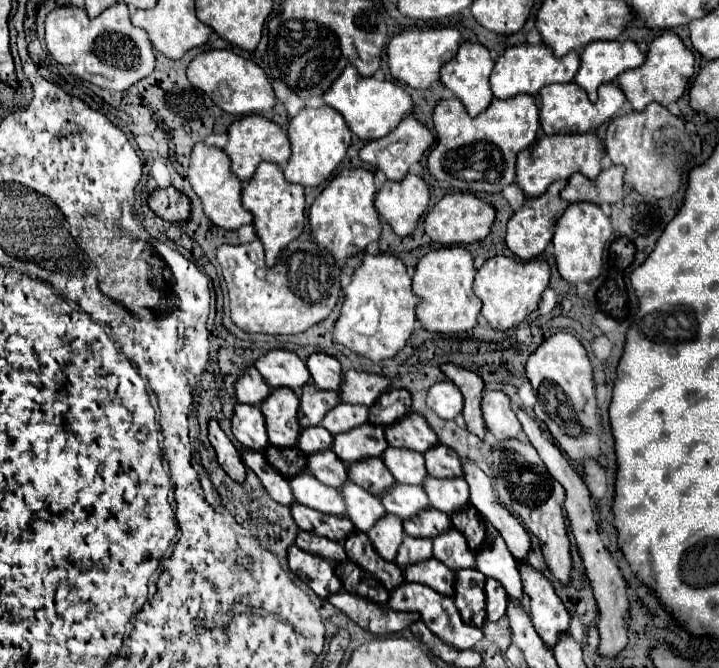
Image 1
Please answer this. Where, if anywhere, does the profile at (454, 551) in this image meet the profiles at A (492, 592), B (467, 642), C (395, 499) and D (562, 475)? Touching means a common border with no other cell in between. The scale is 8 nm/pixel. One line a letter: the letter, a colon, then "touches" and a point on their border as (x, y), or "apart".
A: apart
B: apart
C: apart
D: apart

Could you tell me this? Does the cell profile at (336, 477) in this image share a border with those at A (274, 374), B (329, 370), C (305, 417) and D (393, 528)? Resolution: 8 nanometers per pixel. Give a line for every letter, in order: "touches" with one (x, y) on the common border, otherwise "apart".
A: apart
B: apart
C: apart
D: apart

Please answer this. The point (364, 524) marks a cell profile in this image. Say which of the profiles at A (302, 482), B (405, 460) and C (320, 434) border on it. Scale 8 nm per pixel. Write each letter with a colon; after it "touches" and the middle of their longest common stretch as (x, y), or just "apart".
A: touches (344, 501)
B: apart
C: apart

